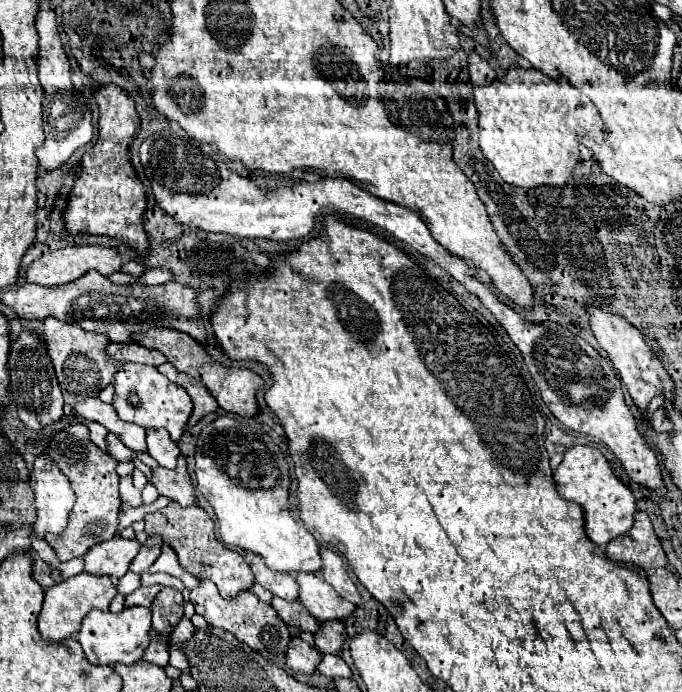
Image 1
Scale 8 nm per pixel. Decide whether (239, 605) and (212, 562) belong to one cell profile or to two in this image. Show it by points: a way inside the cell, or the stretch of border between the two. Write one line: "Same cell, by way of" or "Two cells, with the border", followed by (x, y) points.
Two cells, with the border (199, 579), (212, 580), (218, 587), (219, 593), (227, 599), (239, 595), (240, 592), (251, 590)

